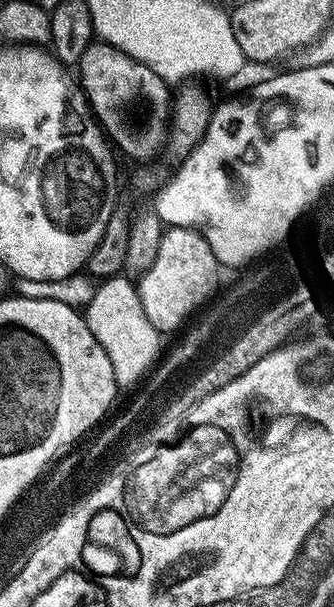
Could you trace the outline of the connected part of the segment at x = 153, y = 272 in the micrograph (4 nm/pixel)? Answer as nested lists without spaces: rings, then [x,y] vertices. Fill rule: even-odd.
[[[170,227],[163,232],[155,261],[144,269],[142,278],[136,281],[138,295],[144,315],[160,334],[164,334],[170,325],[175,325],[186,309],[209,288],[214,265],[211,260],[213,248],[207,248],[191,233],[183,233],[177,227]]]

